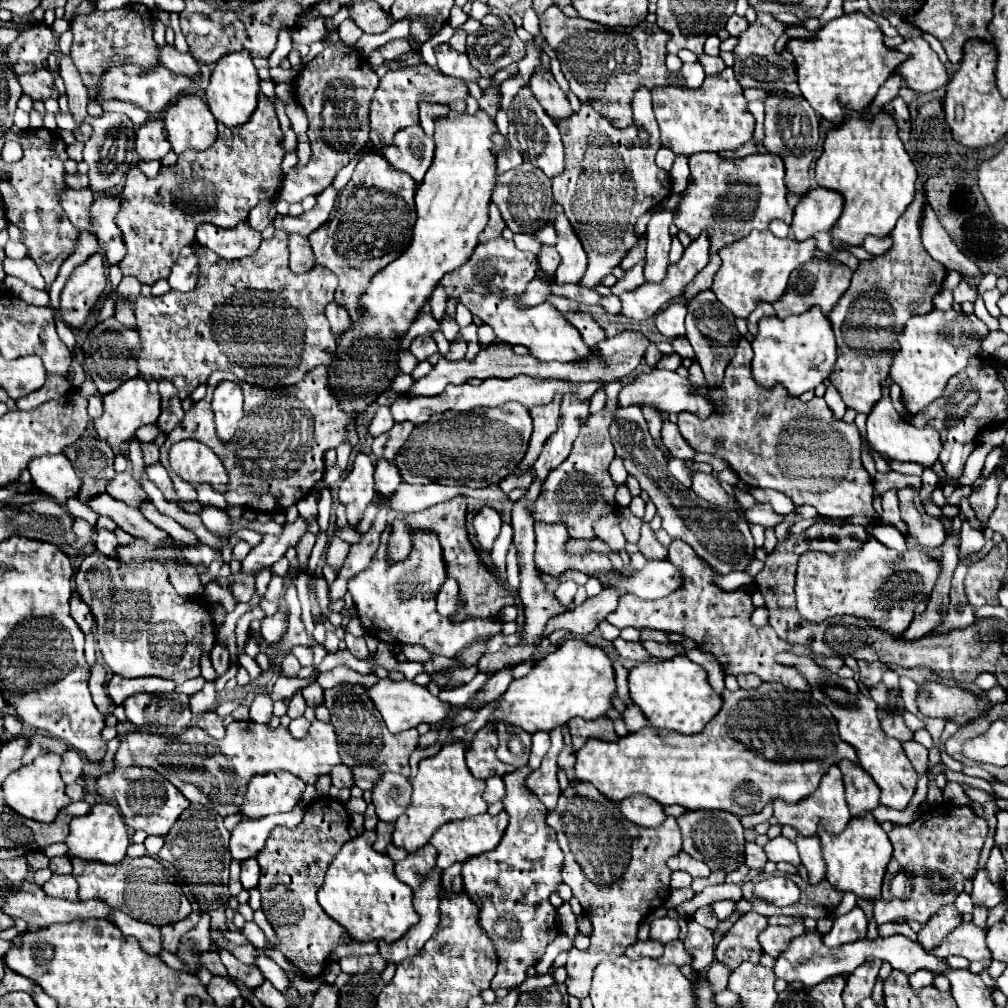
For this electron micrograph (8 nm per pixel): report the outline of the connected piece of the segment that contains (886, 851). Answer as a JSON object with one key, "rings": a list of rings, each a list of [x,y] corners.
{"rings":[[[872,815],[862,819],[852,819],[840,835],[826,835],[826,831],[818,833],[822,845],[822,859],[826,863],[826,881],[838,891],[852,891],[858,899],[876,901],[880,899],[880,885],[886,873],[886,865],[892,857],[892,843],[882,827],[874,821]]]}

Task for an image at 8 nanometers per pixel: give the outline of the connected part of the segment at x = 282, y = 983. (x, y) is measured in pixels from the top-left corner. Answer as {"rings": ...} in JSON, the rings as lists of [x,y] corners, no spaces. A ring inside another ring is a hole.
{"rings":[[[262,953],[258,955],[258,967],[260,967],[262,975],[264,975],[266,979],[270,979],[270,981],[274,983],[274,987],[278,987],[278,991],[284,991],[284,989],[290,985],[290,979],[288,979],[288,975],[284,973],[284,969],[282,969],[280,965],[276,965],[272,959],[264,957]]]}

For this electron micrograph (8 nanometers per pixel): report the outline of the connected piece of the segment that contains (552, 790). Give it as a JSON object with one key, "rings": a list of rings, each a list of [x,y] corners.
{"rings":[[[552,731],[550,733],[550,739],[552,739],[552,747],[548,749],[540,769],[532,771],[528,777],[526,777],[526,787],[546,805],[548,811],[552,811],[556,807],[556,801],[560,797],[560,785],[558,785],[558,779],[556,779],[556,771],[558,771],[558,765],[556,765],[556,757],[564,745],[564,739],[562,739],[562,731]]]}

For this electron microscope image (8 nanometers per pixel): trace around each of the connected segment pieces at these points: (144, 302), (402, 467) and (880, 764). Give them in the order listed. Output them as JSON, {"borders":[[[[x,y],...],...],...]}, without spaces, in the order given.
{"borders":[[[[276,231],[272,239],[262,241],[256,255],[246,259],[226,261],[214,255],[210,249],[200,243],[192,243],[192,251],[198,257],[198,285],[190,293],[168,291],[162,297],[136,297],[134,315],[140,329],[140,347],[138,347],[138,365],[142,379],[160,381],[168,379],[178,391],[192,393],[198,385],[206,383],[214,371],[232,371],[240,381],[256,387],[284,387],[298,383],[310,369],[318,365],[328,365],[336,359],[336,337],[332,335],[330,323],[324,315],[324,307],[334,299],[338,279],[326,267],[310,269],[308,273],[294,275],[288,267],[286,253],[288,233]]],[[[504,403],[500,407],[482,407],[474,409],[472,413],[436,413],[426,423],[416,425],[406,443],[402,445],[402,451],[394,457],[394,465],[400,471],[400,477],[404,483],[440,483],[440,485],[466,485],[466,487],[488,487],[494,483],[500,483],[506,475],[514,473],[518,463],[522,461],[522,455],[526,453],[528,441],[532,433],[532,419],[528,415],[528,409],[520,403]]],[[[786,651],[786,653],[778,653],[776,661],[784,663],[788,667],[796,667],[804,675],[804,679],[810,681],[808,685],[812,687],[812,695],[818,695],[820,703],[830,709],[830,713],[834,715],[834,719],[838,723],[840,737],[856,749],[860,767],[880,787],[880,791],[882,791],[880,803],[886,807],[894,807],[894,809],[906,809],[906,805],[910,803],[910,799],[916,791],[918,775],[916,775],[914,767],[910,767],[902,745],[896,739],[890,739],[882,731],[878,713],[876,713],[878,711],[876,701],[872,697],[866,697],[854,679],[842,679],[828,669],[820,669],[812,657],[798,657],[798,655]]]]}

